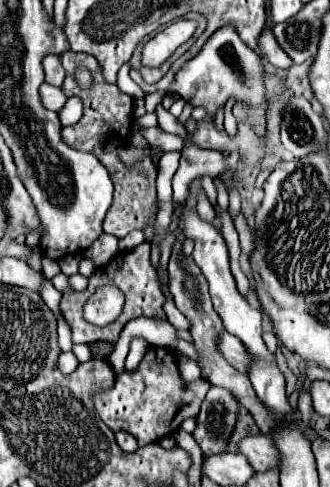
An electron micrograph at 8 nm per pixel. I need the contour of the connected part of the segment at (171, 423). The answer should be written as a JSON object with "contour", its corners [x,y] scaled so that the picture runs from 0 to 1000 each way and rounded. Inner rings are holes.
{"contour":[[[455,710],[442,731],[424,743],[418,766],[382,764],[352,772],[352,789],[327,801],[297,801],[279,809],[285,834],[309,867],[345,887],[376,883],[400,891],[424,916],[479,908],[497,895],[527,891],[558,858],[594,854],[606,830],[636,797],[624,780],[594,780],[582,789],[558,789],[539,764],[533,727],[509,715]]]}

